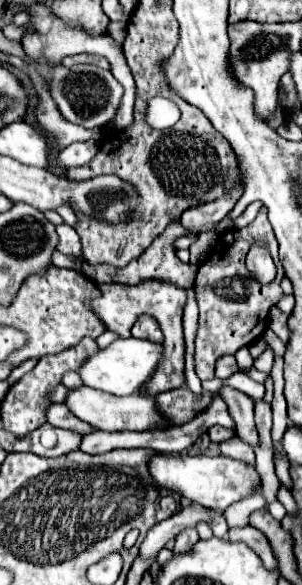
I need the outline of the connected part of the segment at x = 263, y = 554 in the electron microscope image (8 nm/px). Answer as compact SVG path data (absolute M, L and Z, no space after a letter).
M234 527L228 531L230 541L242 541L246 543L264 563L266 569L278 569L278 561L274 561L274 551L270 549L270 543L266 537L254 529L254 527Z

